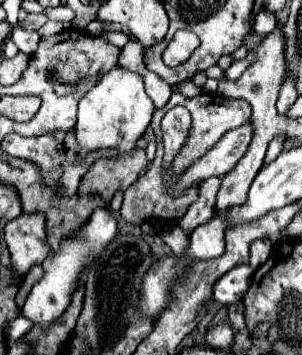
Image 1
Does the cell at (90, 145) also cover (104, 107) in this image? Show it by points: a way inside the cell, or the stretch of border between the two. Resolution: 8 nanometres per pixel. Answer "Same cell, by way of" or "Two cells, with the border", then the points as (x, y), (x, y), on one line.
Same cell, by way of (95, 125)

